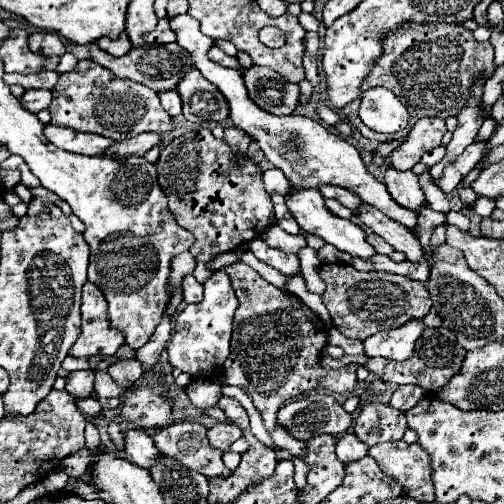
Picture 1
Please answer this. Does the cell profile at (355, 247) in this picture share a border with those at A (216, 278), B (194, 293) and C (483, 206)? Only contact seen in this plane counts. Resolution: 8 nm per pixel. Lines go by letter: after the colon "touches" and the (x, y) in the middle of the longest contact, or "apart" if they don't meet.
A: apart
B: apart
C: apart

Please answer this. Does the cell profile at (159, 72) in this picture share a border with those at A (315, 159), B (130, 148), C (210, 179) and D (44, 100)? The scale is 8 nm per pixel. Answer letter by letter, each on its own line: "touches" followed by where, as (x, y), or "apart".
A: touches (186, 51)
B: apart
C: apart
D: apart

